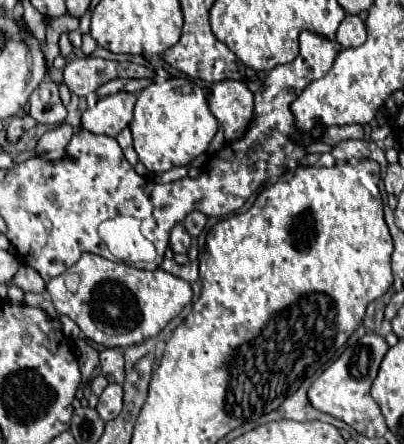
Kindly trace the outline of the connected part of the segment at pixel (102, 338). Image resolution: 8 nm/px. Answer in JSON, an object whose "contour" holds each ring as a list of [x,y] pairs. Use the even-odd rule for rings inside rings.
{"contour":[[[85,253],[69,269],[79,277],[75,291],[69,291],[65,277],[47,283],[47,293],[59,315],[73,319],[81,333],[103,347],[131,347],[155,337],[191,301],[191,285],[163,269],[141,271],[125,263],[115,263],[95,253]]]}

